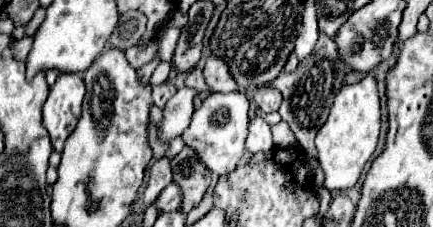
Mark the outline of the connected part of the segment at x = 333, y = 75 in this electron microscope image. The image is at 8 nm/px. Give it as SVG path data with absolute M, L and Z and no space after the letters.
M319 32L319 40L317 46L313 48L313 52L297 66L297 70L293 74L281 72L281 78L277 78L277 82L271 82L271 86L279 88L283 94L283 102L279 108L281 118L289 124L289 128L293 130L297 142L301 144L301 148L311 154L315 154L315 134L319 132L319 128L325 124L329 110L333 106L333 100L337 96L337 92L345 86L345 76L347 76L349 68L347 64L341 60L339 52L337 52L337 44L331 36Z

